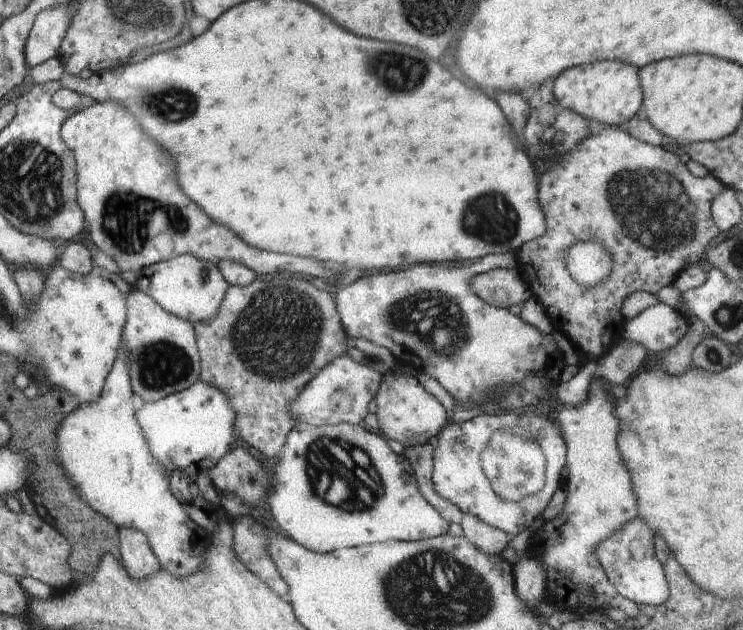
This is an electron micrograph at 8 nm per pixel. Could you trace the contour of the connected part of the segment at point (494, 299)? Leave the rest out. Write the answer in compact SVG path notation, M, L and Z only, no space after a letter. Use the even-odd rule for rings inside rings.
M518 268L494 269L473 276L471 290L489 305L503 309L525 303L533 296Z

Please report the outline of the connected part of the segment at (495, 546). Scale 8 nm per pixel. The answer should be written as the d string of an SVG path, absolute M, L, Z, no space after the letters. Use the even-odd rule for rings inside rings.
M463 513L460 526L468 542L488 556L501 555L509 544L510 536L505 532L483 523L471 514Z

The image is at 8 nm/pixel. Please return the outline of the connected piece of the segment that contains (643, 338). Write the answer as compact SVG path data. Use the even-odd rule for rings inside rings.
M659 302L631 318L625 325L623 336L644 345L650 352L662 352L676 346L688 329L686 317Z

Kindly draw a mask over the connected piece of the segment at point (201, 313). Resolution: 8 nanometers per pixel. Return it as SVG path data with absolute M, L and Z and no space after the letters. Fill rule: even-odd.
M191 254L160 261L136 271L135 274L134 288L147 294L168 314L181 318L193 326L209 321L218 314L220 303L229 287L216 263L200 260Z

